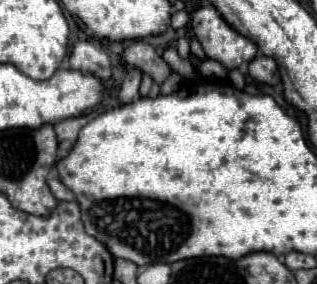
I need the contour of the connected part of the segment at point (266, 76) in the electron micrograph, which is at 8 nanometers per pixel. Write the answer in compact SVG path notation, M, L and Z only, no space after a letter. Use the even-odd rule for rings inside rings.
M257 54L249 64L249 76L261 84L277 84L279 82L279 70L273 58L267 58L263 54Z

